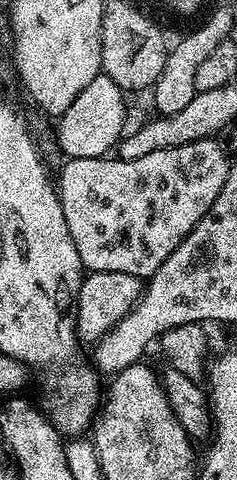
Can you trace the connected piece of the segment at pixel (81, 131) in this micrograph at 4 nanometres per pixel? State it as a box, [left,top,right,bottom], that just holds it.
[58,76,127,158]

